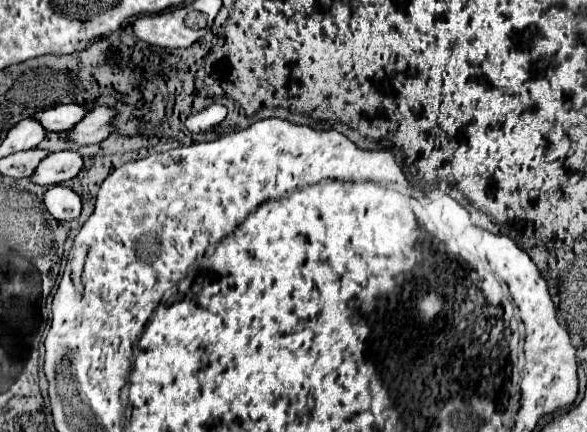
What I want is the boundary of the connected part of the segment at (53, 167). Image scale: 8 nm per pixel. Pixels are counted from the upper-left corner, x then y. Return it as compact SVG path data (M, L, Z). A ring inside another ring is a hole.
M77 151L49 153L41 161L31 179L39 185L55 185L73 179L81 171L81 167L83 167L83 155Z

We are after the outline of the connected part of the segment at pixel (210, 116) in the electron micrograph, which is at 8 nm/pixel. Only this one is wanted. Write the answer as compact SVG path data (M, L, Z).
M219 103L203 109L201 113L195 113L191 115L187 121L185 121L185 127L191 131L191 133L203 133L203 131L209 131L213 129L215 125L219 125L227 115L227 109Z

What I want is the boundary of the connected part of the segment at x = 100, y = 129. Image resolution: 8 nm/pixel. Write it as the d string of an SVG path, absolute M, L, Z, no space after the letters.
M99 105L91 113L87 113L85 119L79 121L67 133L79 145L83 145L83 143L99 143L99 141L107 139L113 133L113 117L117 117L117 111L107 109L105 105Z

